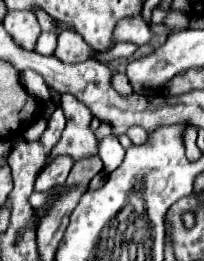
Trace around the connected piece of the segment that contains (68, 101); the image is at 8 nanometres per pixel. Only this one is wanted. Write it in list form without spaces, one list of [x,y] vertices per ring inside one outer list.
[[[60,94],[60,108],[64,110],[66,116],[66,128],[62,132],[60,142],[54,146],[48,162],[58,156],[58,154],[68,154],[74,160],[92,156],[98,152],[98,140],[94,138],[90,126],[92,114],[88,108],[84,108],[84,104],[80,100],[76,100],[76,96],[70,94]]]

